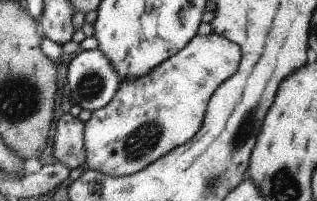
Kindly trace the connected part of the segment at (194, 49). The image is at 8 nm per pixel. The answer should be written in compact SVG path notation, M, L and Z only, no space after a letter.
M212 31L207 36L194 36L183 50L156 66L149 74L121 81L114 99L107 106L94 111L91 118L83 124L87 157L85 164L89 169L110 177L129 176L141 172L174 148L187 144L201 128L212 94L220 84L236 73L240 60L240 48L218 32Z

